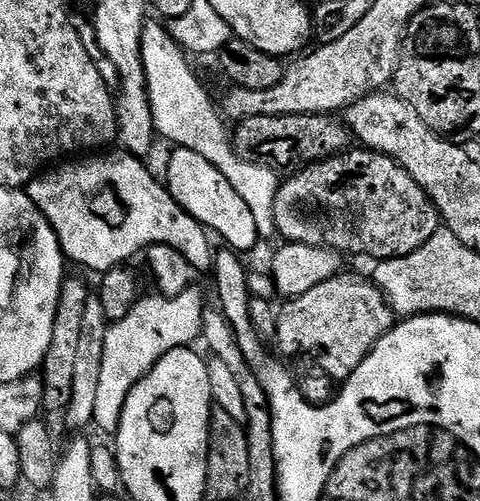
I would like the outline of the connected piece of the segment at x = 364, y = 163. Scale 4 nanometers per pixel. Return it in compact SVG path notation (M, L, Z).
M348 150L284 178L275 198L275 229L289 243L324 247L344 256L368 255L374 261L405 257L441 230L431 198L388 155Z

